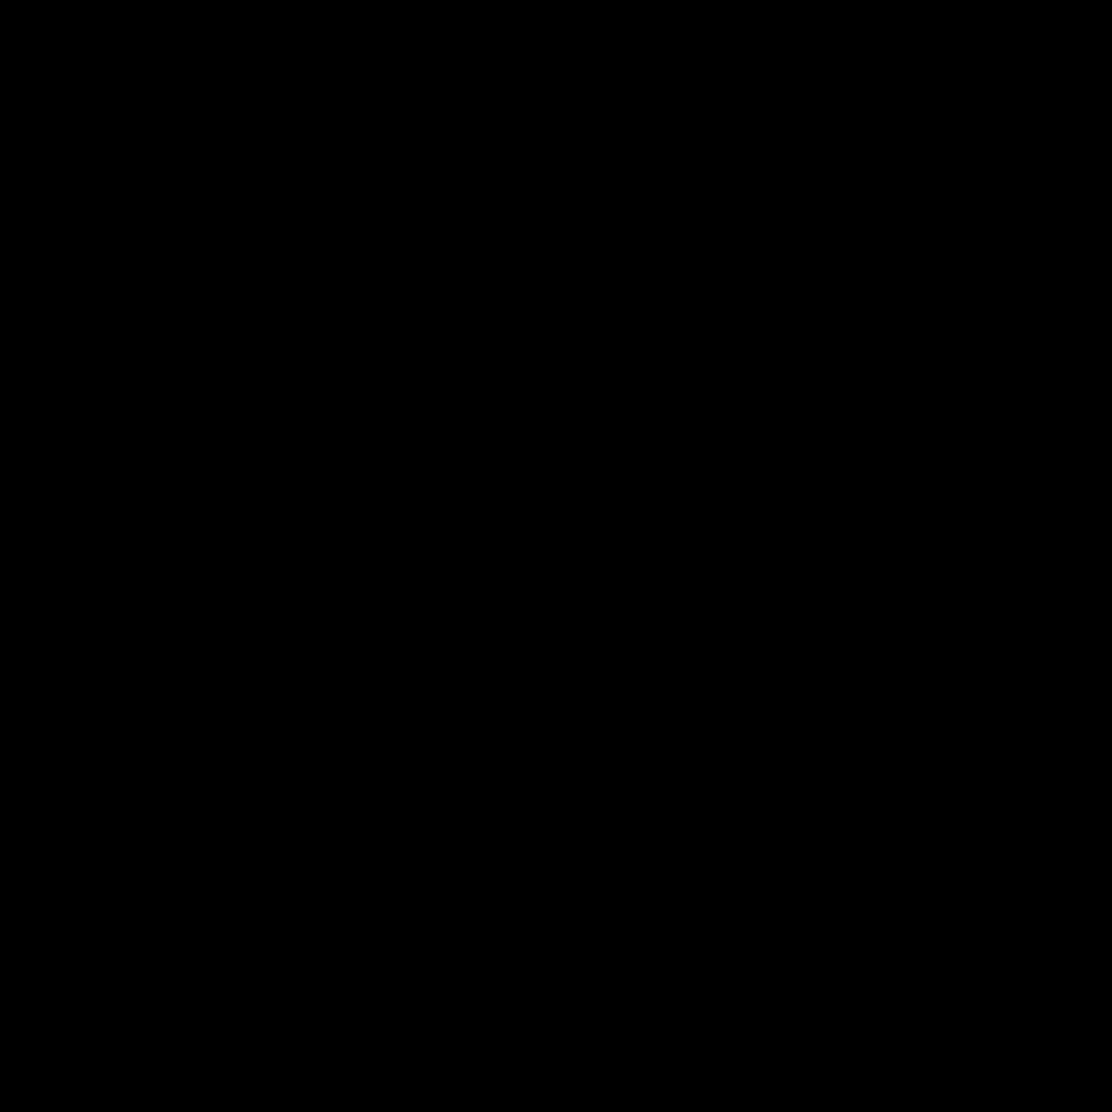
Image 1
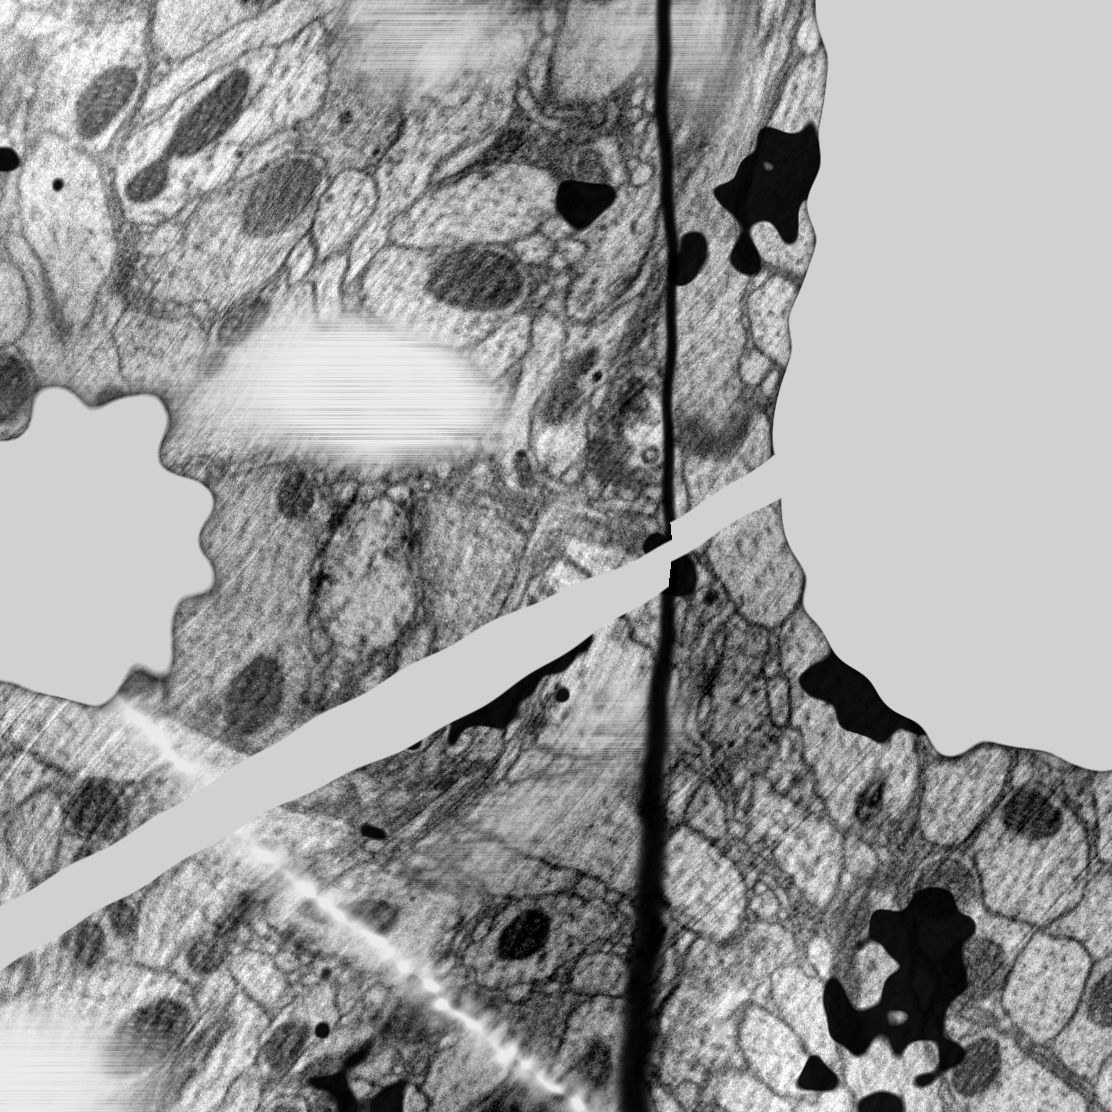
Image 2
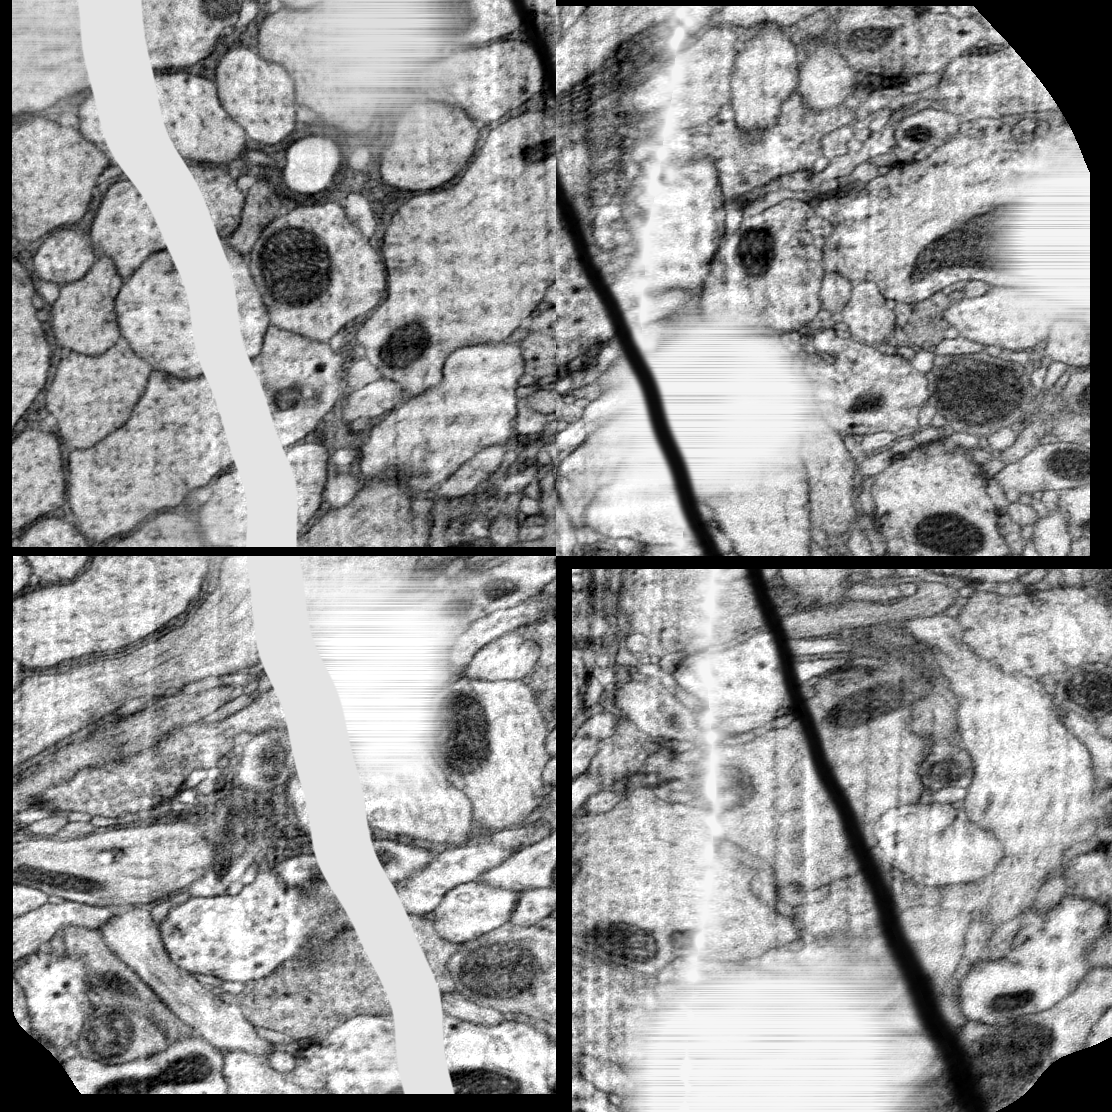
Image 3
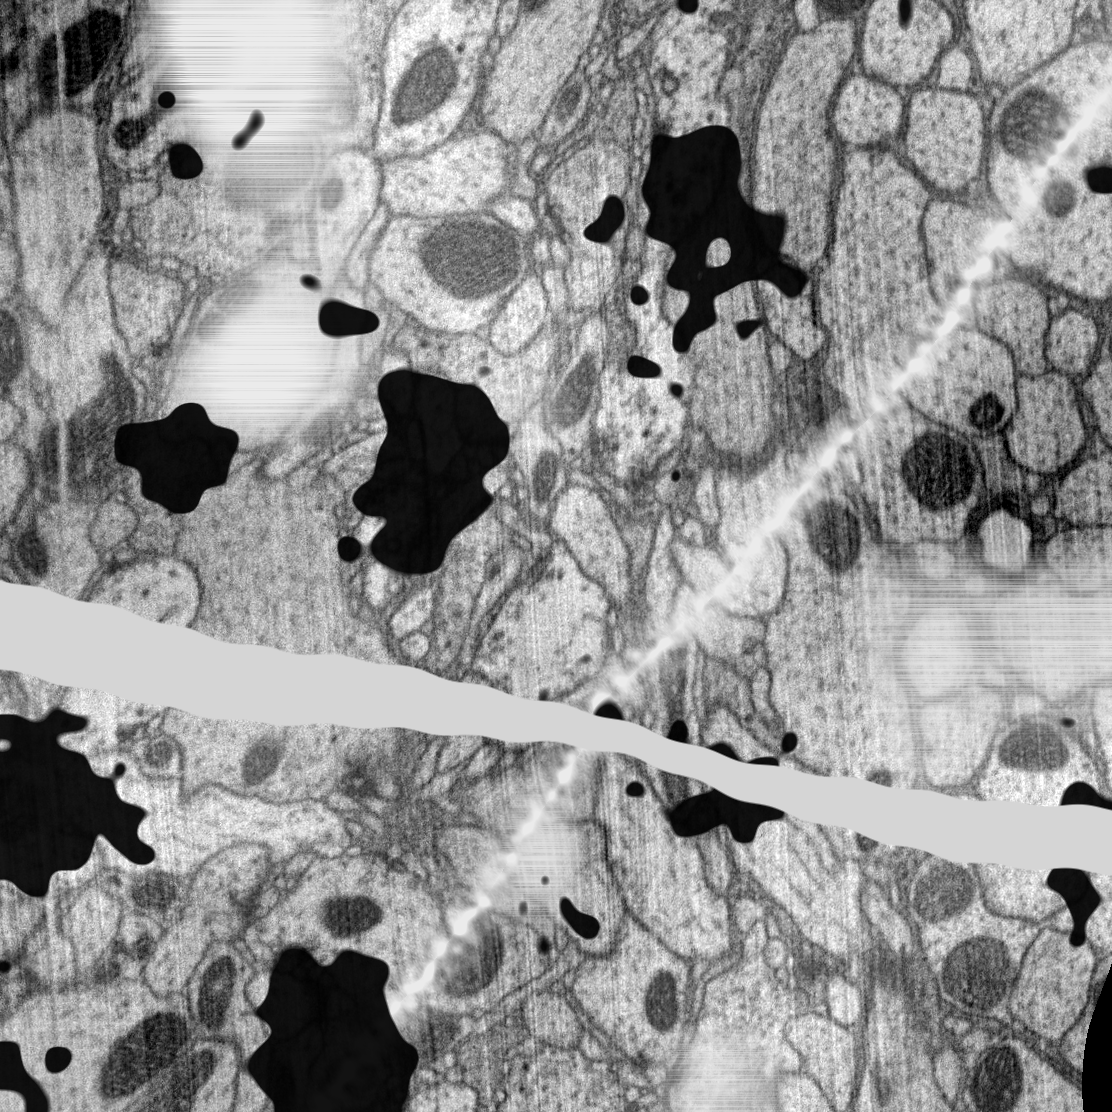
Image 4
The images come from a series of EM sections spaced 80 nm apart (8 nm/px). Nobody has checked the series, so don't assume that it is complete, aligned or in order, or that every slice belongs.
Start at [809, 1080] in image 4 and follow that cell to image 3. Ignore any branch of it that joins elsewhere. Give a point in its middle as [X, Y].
[766, 78]

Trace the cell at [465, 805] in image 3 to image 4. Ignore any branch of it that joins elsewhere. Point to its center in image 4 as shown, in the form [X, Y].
[462, 176]

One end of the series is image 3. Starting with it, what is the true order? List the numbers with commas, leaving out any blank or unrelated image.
3, 2, 4

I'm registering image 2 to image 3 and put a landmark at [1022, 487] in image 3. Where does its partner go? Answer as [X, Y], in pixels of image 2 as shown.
[310, 983]

